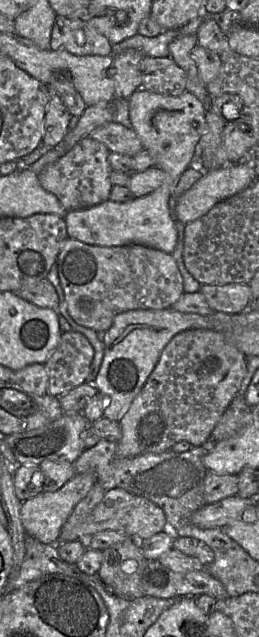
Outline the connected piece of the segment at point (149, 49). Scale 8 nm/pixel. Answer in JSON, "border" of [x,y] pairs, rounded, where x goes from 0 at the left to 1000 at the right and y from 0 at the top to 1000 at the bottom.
{"border":[[[656,46],[625,49],[602,58],[556,58],[525,53],[479,64],[432,72],[432,88],[490,77],[541,78],[560,88],[622,91],[653,89],[656,68],[691,58],[703,58],[691,47]]]}

